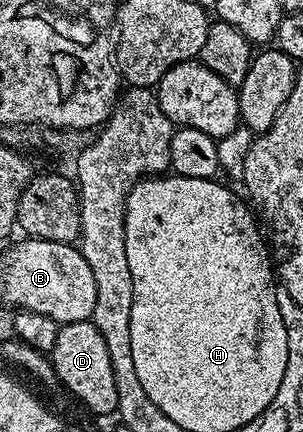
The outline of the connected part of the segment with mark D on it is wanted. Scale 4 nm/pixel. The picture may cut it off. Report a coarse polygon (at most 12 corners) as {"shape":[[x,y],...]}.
{"shape":[[63,323],[50,361],[59,385],[96,414],[116,410],[106,340]]}

